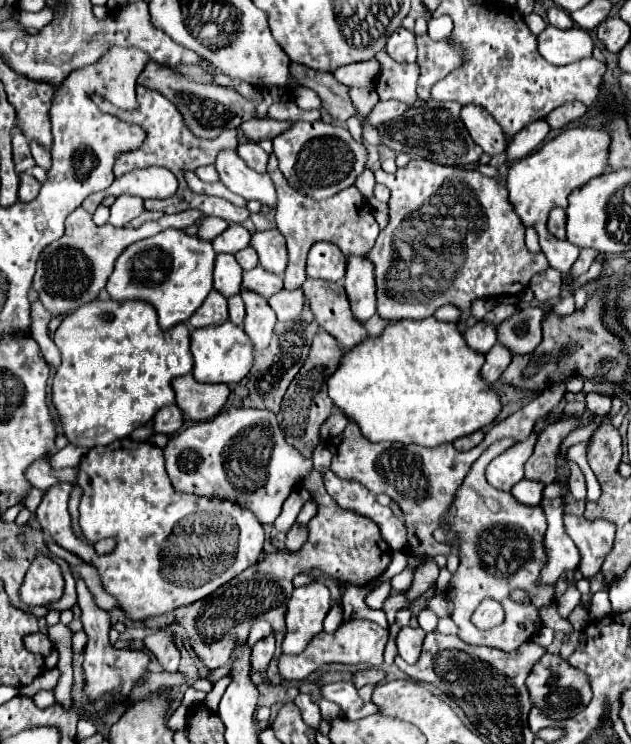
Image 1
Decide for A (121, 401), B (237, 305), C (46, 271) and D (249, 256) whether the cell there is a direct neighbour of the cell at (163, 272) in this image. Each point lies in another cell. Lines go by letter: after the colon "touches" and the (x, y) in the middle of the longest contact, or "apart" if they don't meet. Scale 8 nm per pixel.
A: touches (153, 308)
B: apart
C: touches (134, 242)
D: apart

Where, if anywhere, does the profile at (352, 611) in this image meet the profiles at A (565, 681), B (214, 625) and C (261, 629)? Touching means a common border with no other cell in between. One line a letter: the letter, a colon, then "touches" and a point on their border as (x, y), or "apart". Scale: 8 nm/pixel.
A: apart
B: touches (369, 581)
C: apart

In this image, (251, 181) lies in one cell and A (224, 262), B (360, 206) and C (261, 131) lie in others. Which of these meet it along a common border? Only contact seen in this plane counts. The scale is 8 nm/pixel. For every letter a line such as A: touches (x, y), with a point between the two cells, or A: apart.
A: apart
B: touches (274, 187)
C: apart

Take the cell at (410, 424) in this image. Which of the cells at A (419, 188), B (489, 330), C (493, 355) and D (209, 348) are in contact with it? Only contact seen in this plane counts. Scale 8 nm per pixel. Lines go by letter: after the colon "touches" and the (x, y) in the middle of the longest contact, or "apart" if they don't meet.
A: touches (410, 318)
B: touches (470, 346)
C: touches (482, 375)
D: apart

